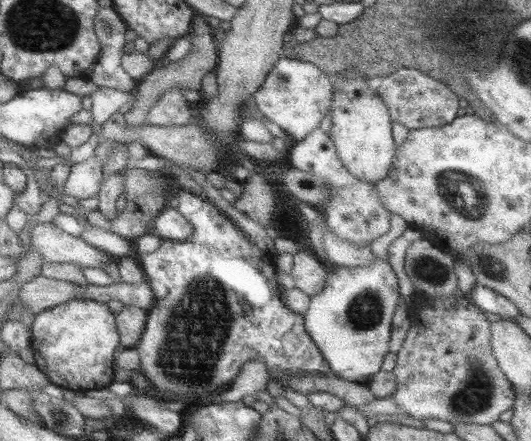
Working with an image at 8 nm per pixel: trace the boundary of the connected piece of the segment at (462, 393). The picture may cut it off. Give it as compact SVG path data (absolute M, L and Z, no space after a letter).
M460 290L442 298L428 297L428 295L414 292L414 305L410 311L412 321L405 334L401 348L397 351L393 374L397 383L391 398L401 409L399 416L414 419L441 419L448 423L475 423L490 425L498 420L498 415L511 409L515 400L515 391L506 379L502 370L497 366L490 345L490 322L484 317L484 312L471 304L471 301Z

